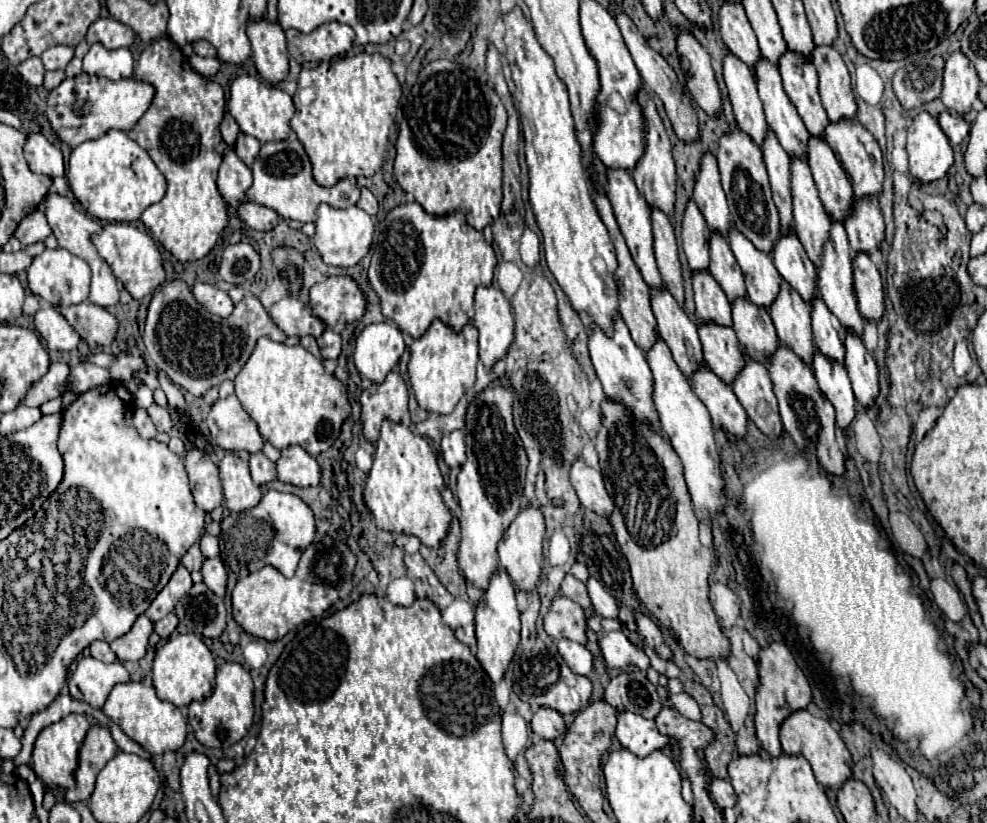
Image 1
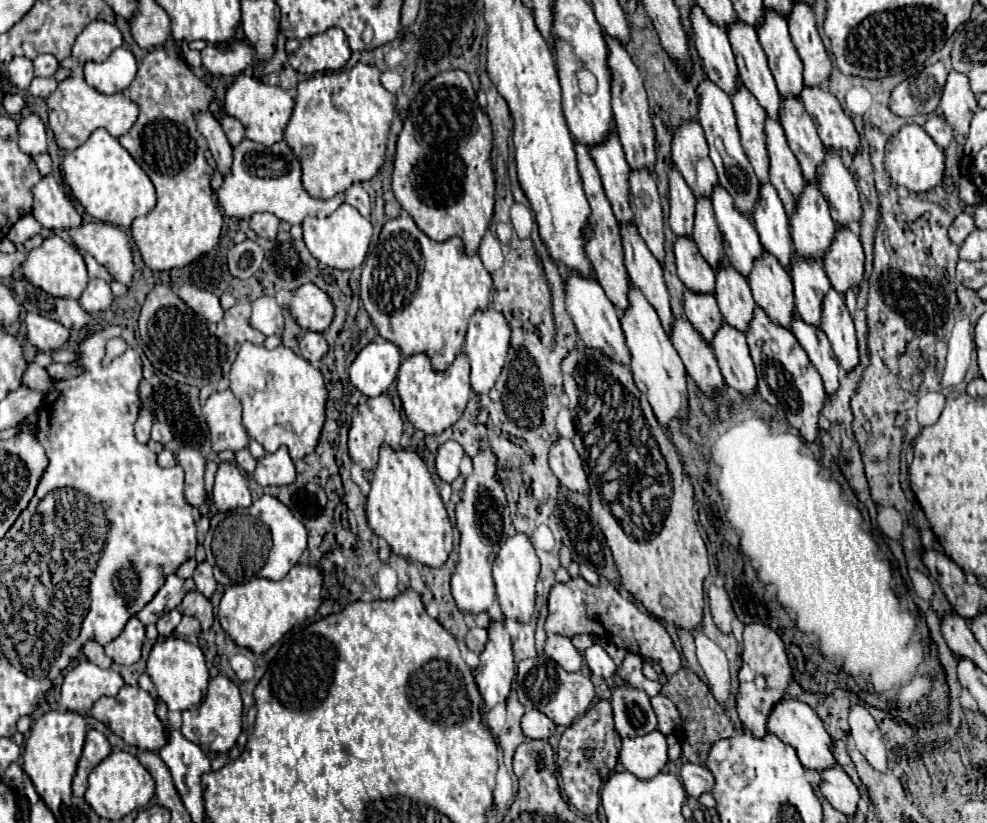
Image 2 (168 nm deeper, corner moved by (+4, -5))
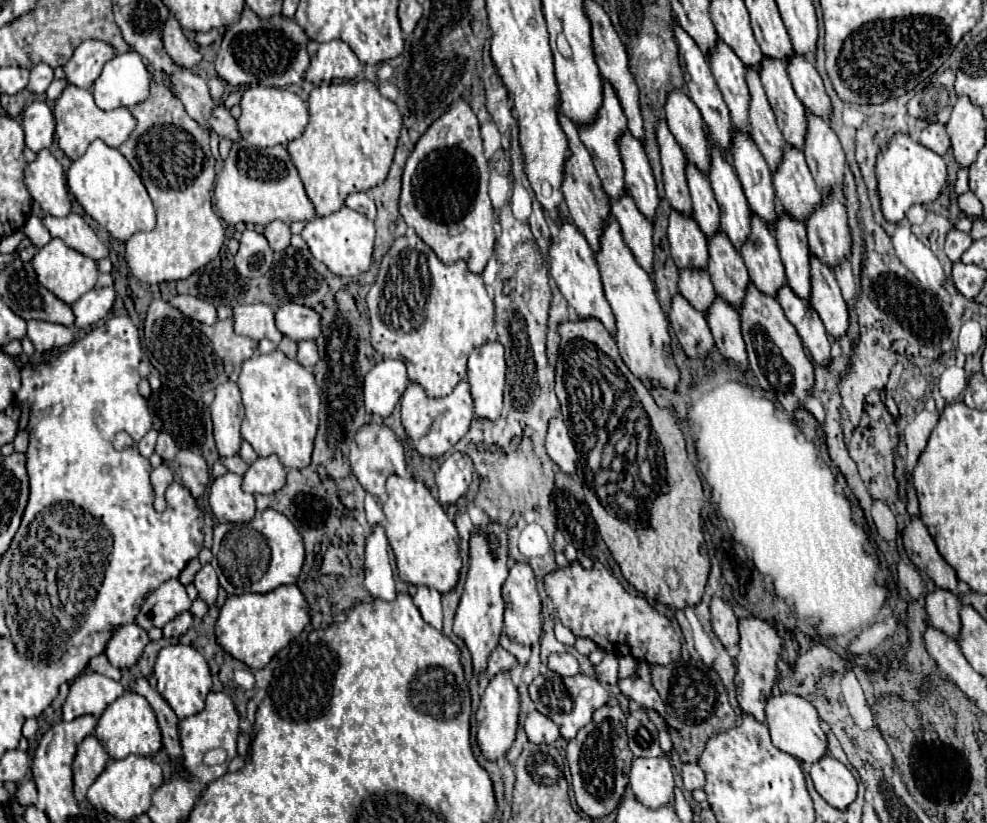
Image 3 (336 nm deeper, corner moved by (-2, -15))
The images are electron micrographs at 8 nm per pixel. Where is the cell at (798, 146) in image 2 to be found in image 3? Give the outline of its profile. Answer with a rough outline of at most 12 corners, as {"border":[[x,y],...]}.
{"border":[[766,57],[760,79],[786,143],[802,149],[806,107],[784,63]]}

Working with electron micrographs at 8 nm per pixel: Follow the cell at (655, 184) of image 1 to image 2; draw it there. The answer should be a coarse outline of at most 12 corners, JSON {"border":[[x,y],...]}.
{"border":[[606,35],[612,111],[632,169],[656,161],[638,67]]}

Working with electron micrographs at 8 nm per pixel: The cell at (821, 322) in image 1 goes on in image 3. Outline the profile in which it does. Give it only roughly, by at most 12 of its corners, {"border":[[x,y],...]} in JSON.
{"border":[[782,211],[774,235],[790,287],[810,299],[806,225]]}

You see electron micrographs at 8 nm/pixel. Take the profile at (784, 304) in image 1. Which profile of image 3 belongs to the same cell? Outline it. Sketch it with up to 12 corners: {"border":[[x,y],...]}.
{"border":[[752,215],[740,255],[758,291],[778,297],[786,273],[774,233]]}

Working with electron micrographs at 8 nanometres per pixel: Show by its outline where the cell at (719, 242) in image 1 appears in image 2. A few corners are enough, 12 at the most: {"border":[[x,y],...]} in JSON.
{"border":[[696,197],[692,237],[710,265],[724,257],[712,201]]}

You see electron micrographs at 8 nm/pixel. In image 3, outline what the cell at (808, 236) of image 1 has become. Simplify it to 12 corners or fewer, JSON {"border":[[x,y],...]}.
{"border":[[748,71],[752,139],[770,171],[782,159],[784,135],[754,71]]}

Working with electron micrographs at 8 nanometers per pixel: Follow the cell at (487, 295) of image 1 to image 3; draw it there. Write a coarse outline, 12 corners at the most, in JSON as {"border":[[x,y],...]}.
{"border":[[476,347],[468,383],[478,417],[496,419],[504,391],[504,347]]}

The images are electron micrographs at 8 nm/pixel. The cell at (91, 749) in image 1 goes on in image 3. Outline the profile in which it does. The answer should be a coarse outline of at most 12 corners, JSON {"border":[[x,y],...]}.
{"border":[[94,735],[78,745],[74,795],[86,801],[88,787],[106,769],[108,751]]}

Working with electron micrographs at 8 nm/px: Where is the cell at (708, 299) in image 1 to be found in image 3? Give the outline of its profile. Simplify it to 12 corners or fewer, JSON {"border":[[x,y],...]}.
{"border":[[670,211],[668,241],[682,267],[706,267],[706,237]]}

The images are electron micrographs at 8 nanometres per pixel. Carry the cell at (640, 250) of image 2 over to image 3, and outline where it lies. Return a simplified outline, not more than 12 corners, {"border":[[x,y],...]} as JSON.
{"border":[[624,195],[612,201],[626,247],[654,279],[652,223]]}

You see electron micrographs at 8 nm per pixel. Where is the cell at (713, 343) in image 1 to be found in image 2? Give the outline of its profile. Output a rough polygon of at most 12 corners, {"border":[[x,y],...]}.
{"border":[[684,289],[684,313],[712,341],[716,297]]}

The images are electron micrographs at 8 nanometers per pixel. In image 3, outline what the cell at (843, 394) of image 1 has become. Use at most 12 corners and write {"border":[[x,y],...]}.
{"border":[[788,285],[778,291],[788,321],[822,367],[832,363],[824,323]]}

